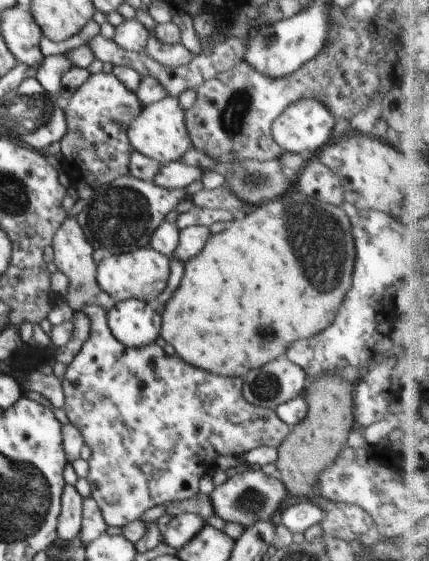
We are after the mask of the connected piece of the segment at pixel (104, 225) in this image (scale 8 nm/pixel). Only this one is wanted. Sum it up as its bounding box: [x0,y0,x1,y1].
[76,175,185,254]

